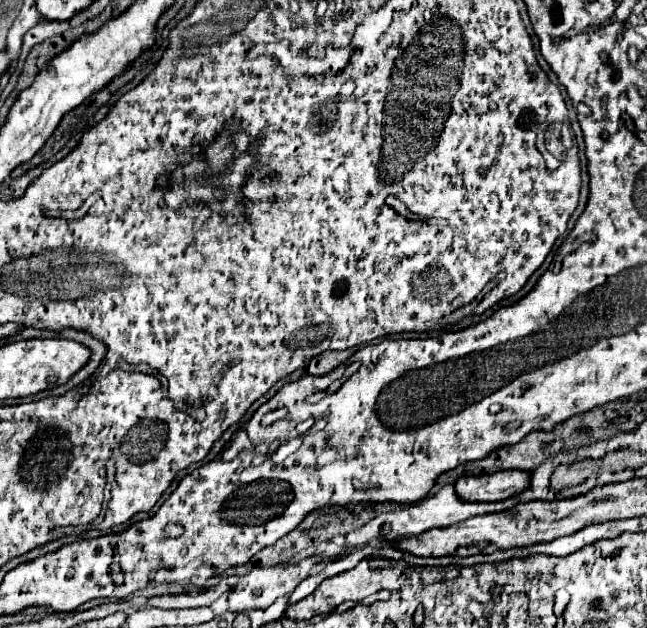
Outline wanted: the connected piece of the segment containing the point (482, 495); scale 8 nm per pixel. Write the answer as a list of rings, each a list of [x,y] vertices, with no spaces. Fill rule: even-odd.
[[[497,471],[491,475],[463,475],[455,483],[455,491],[463,501],[503,501],[527,489],[525,471]]]

